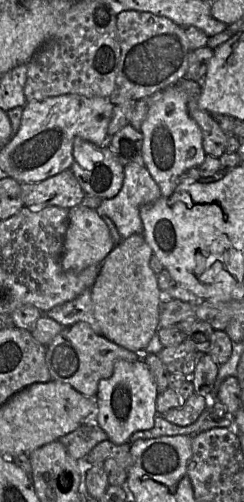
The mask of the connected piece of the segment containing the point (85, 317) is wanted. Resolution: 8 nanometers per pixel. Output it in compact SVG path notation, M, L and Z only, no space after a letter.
M91 289L85 290L75 299L55 306L43 314L64 327L78 322L87 323L94 332L102 335L101 328L94 316Z

